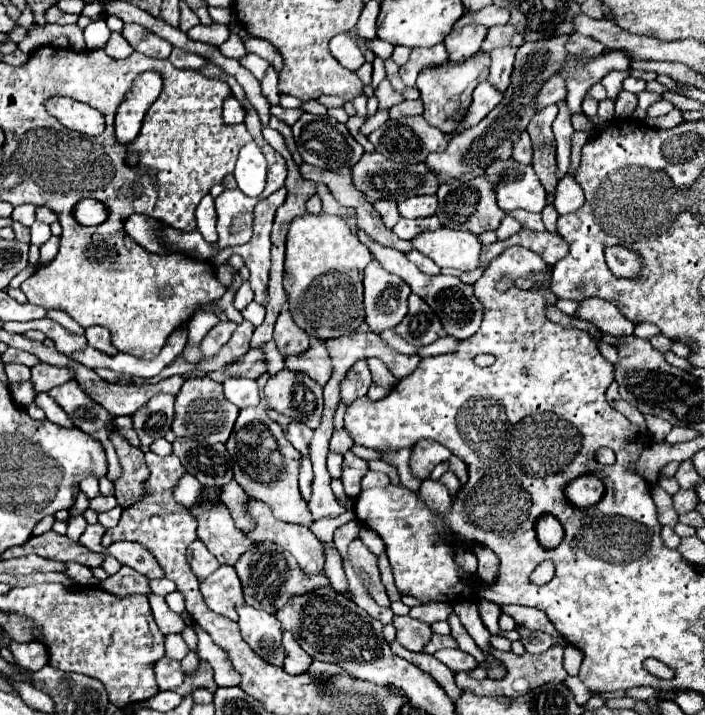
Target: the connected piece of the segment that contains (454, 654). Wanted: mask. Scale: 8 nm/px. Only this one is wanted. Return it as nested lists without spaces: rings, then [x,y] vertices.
[[[442,648],[434,654],[440,662],[444,662],[452,672],[462,672],[462,670],[472,670],[474,668],[474,658],[462,650],[452,650],[452,648]]]

